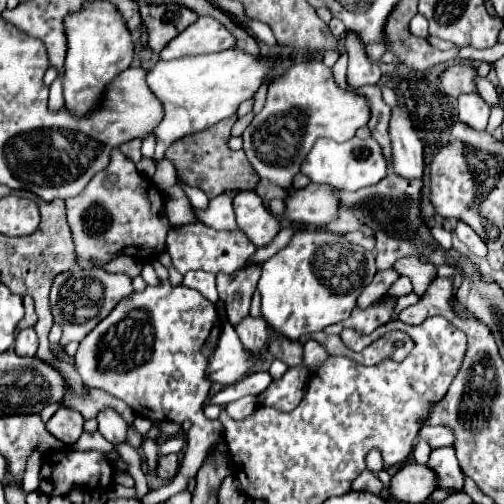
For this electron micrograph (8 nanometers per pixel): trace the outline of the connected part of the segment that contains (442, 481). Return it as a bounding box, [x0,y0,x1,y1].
[429,447,463,493]

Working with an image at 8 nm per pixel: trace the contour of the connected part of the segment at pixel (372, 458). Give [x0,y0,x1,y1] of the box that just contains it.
[367,449,383,473]

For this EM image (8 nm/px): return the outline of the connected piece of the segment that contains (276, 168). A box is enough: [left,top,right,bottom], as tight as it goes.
[243,61,367,189]

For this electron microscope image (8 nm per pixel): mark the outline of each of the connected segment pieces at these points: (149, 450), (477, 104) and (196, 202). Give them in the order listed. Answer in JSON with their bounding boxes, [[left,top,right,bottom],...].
[[143,439,159,473],[459,93,489,131],[177,181,209,209]]

